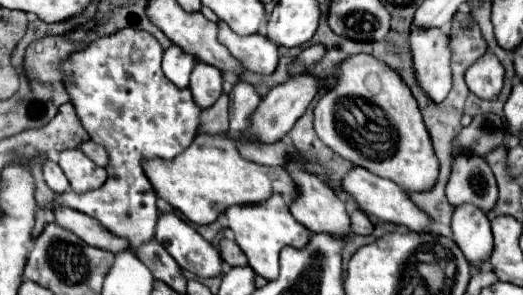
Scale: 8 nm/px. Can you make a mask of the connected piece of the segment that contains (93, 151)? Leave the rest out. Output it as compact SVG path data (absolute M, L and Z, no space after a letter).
M90 140L90 142L82 142L82 144L80 144L80 150L82 150L90 160L94 160L98 166L106 166L106 164L108 164L108 154L106 154L106 150L104 150L100 144L94 144L92 140Z

